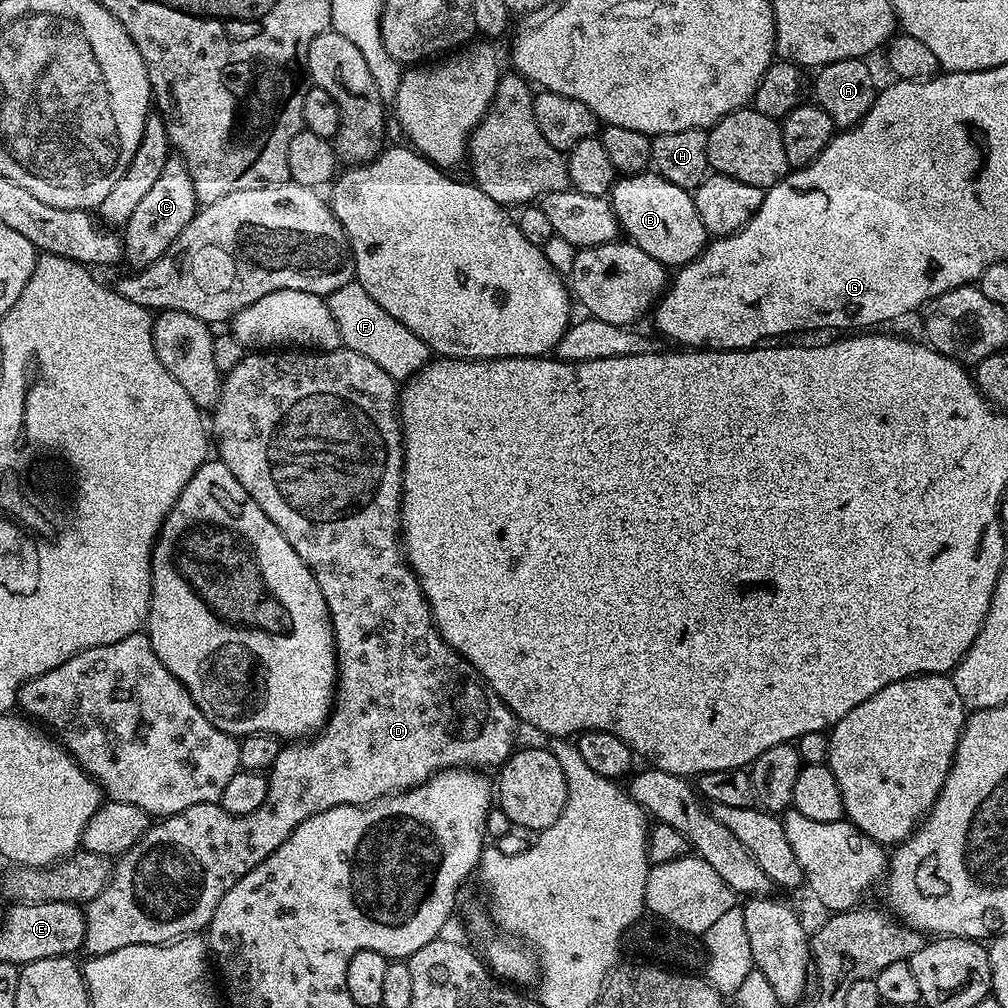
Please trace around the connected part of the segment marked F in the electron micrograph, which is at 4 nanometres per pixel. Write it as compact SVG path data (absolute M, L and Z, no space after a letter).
M351 283L346 286L338 286L326 298L330 314L334 314L334 322L338 322L338 334L343 347L362 354L362 358L370 358L377 366L382 366L386 374L390 374L397 382L407 382L416 373L421 372L430 359L430 350L414 330L406 330L394 314L386 314L361 284Z

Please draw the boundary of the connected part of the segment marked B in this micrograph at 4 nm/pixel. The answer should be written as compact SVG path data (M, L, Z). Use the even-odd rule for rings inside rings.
M655 170L639 172L636 176L621 175L612 186L610 199L620 223L621 233L662 265L689 264L694 258L698 258L710 243L708 231L702 226L702 218L698 218L698 206L694 206L692 192L682 186L674 186L674 182L666 182L666 178L662 178Z

